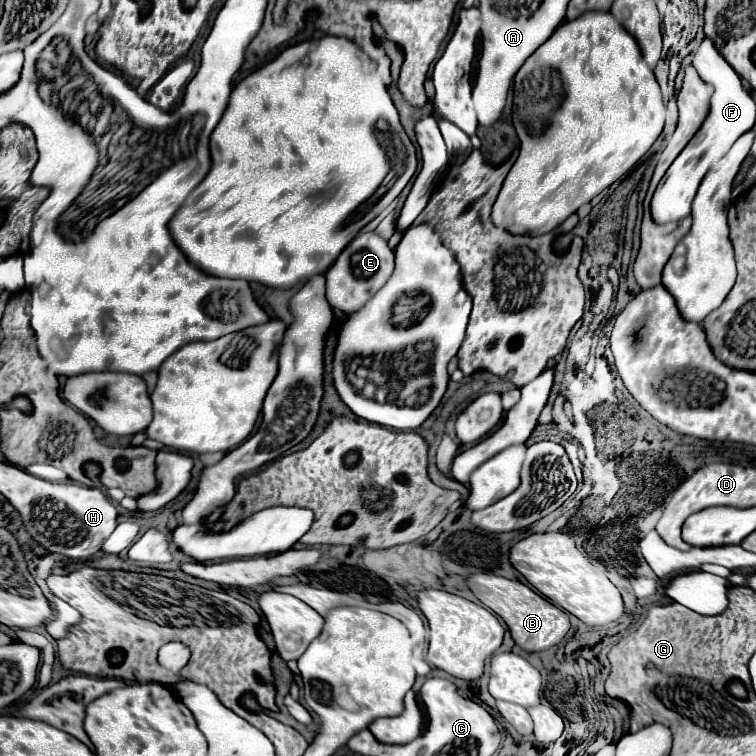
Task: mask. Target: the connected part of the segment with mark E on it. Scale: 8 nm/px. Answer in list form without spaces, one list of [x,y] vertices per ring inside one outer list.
[[[361,233],[357,235],[337,257],[337,261],[327,271],[327,299],[335,311],[345,315],[357,313],[369,297],[373,297],[391,277],[395,267],[395,253],[389,249],[387,241],[381,239],[377,233]]]

